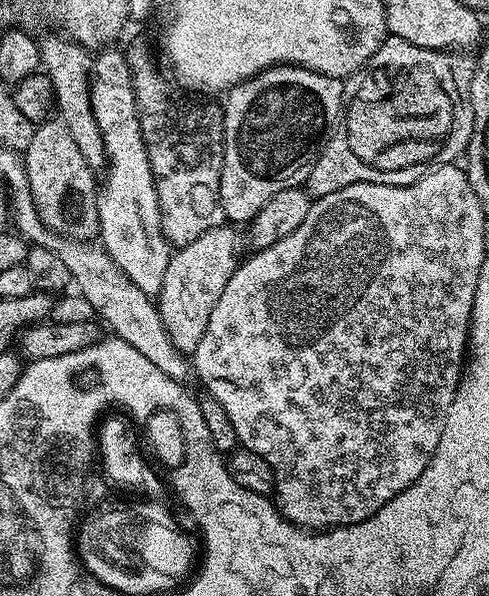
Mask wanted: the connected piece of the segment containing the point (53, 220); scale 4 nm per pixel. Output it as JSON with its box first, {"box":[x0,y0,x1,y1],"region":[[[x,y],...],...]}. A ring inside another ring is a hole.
{"box":[21,116,98,240],"region":[[[50,116],[34,128],[31,142],[23,150],[21,158],[31,187],[32,202],[44,225],[73,240],[94,238],[98,234],[96,174],[83,159],[71,131],[60,116]]]}

